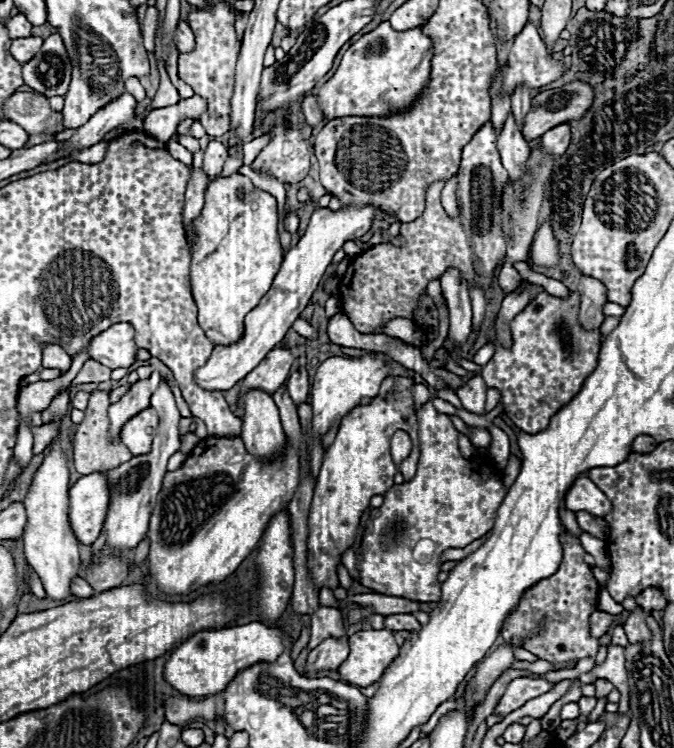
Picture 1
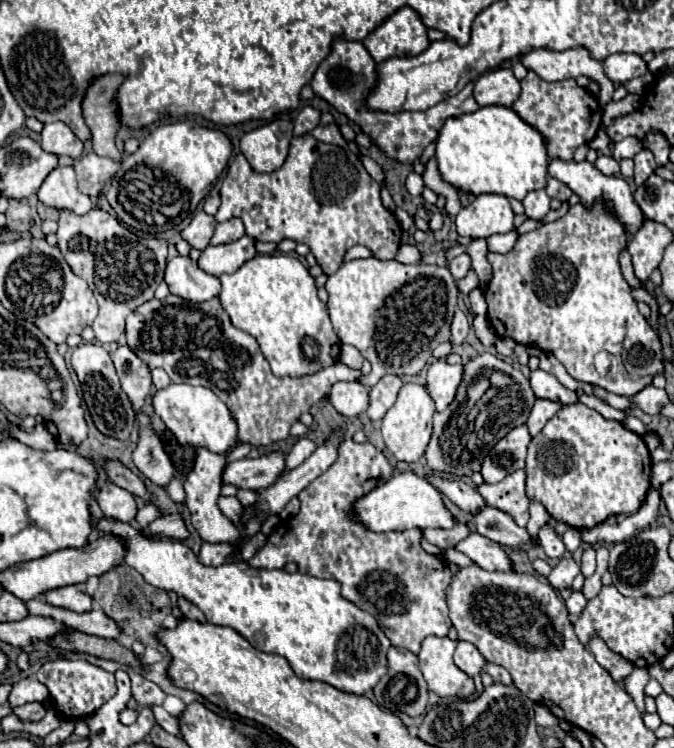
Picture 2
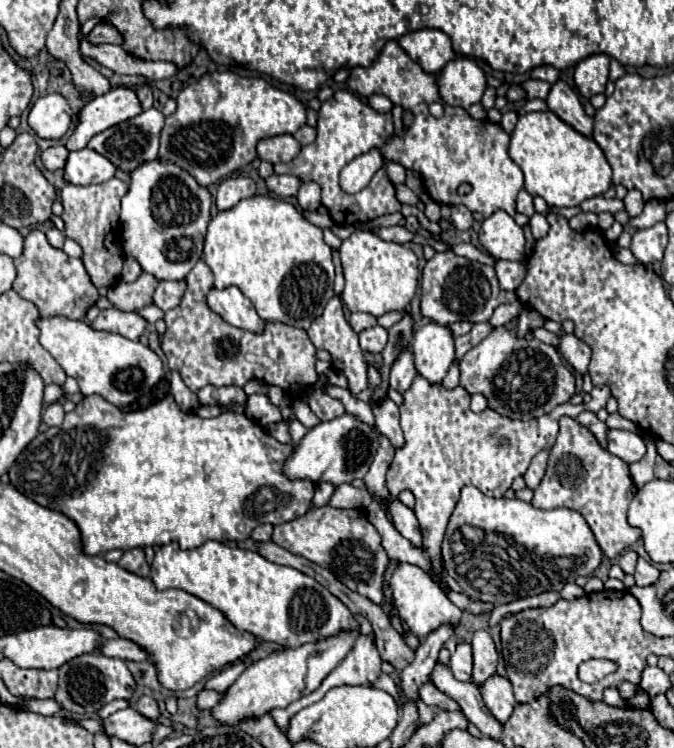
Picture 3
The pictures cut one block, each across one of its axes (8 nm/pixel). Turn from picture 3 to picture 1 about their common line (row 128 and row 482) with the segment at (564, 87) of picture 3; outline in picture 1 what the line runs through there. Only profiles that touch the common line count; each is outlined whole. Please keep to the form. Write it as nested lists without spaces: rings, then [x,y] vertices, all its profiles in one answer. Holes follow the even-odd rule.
[[[582,474],[566,494],[566,508],[572,512],[584,510],[592,516],[604,518],[612,512],[612,502],[596,488],[596,484],[592,484],[592,480],[588,480],[588,476]]]

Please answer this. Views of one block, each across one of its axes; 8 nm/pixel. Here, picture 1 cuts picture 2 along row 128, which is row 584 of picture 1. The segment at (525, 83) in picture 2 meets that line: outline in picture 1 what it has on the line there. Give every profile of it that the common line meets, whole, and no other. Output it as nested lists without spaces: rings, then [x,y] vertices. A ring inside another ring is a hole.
[[[564,532],[560,540],[564,548],[564,558],[560,562],[558,572],[550,578],[540,580],[536,586],[528,588],[522,594],[518,608],[506,618],[504,628],[502,628],[504,640],[518,642],[524,636],[528,636],[532,630],[536,630],[538,624],[542,622],[542,630],[536,636],[528,638],[524,642],[524,648],[552,664],[564,664],[568,660],[582,660],[586,656],[596,656],[598,652],[598,640],[590,636],[588,618],[596,610],[600,586],[592,576],[592,568],[582,558],[584,548],[580,546],[580,542],[570,532]]]

